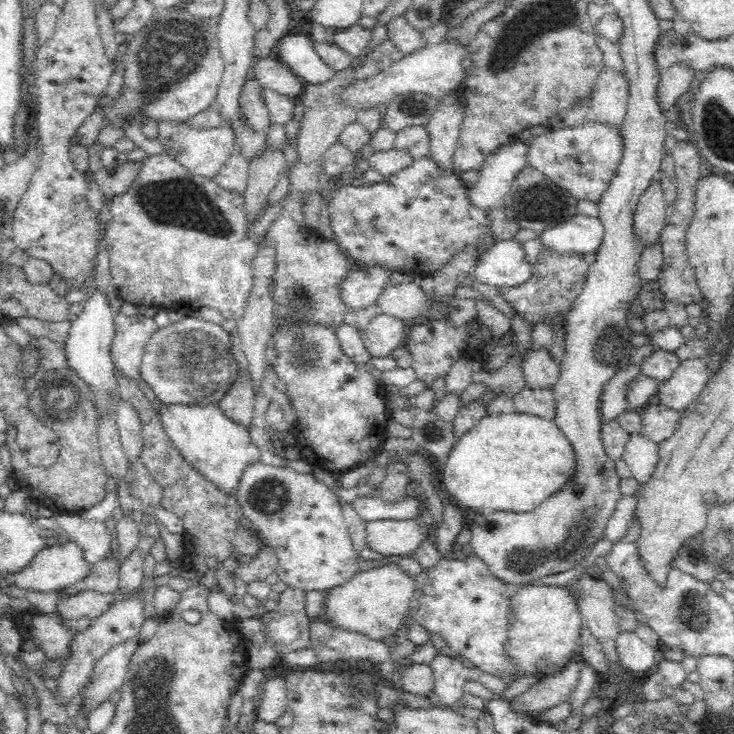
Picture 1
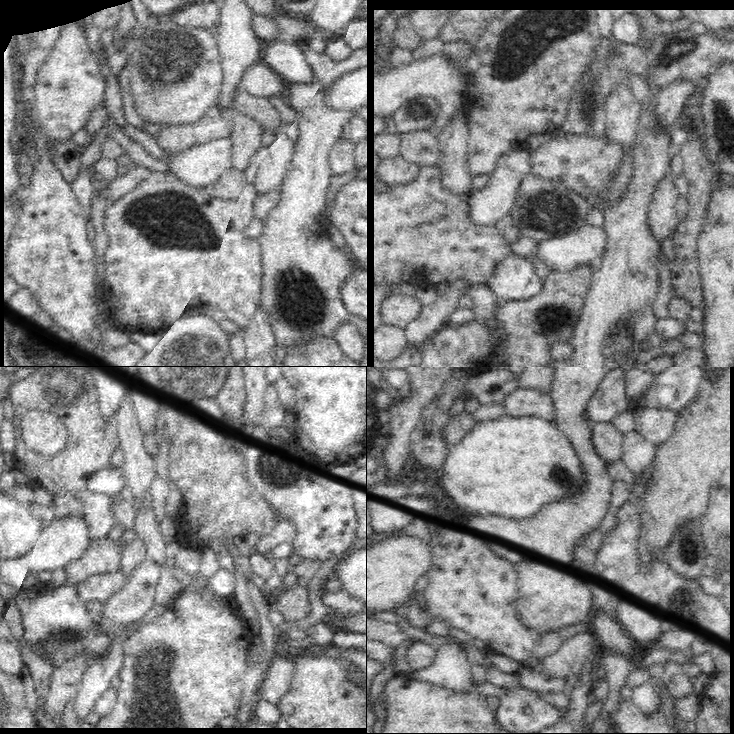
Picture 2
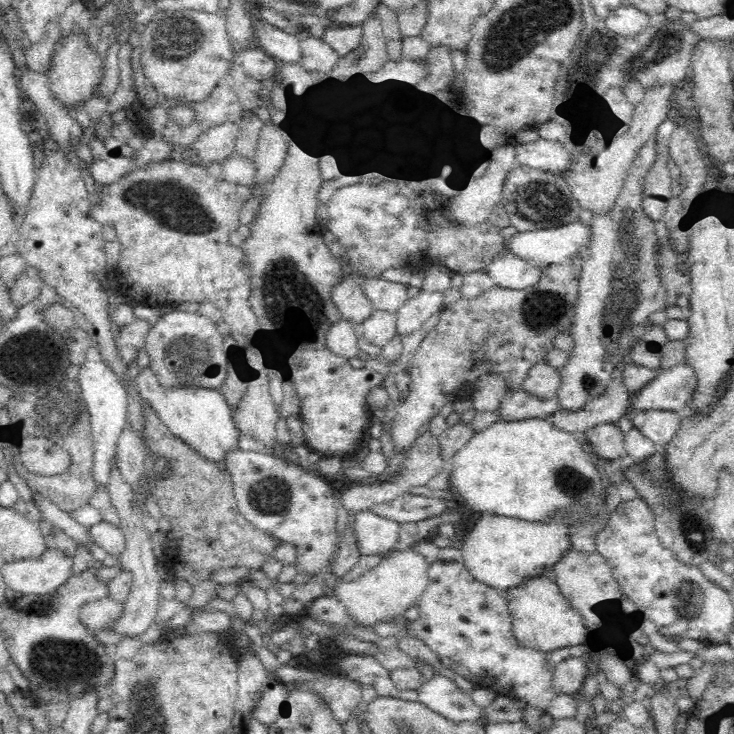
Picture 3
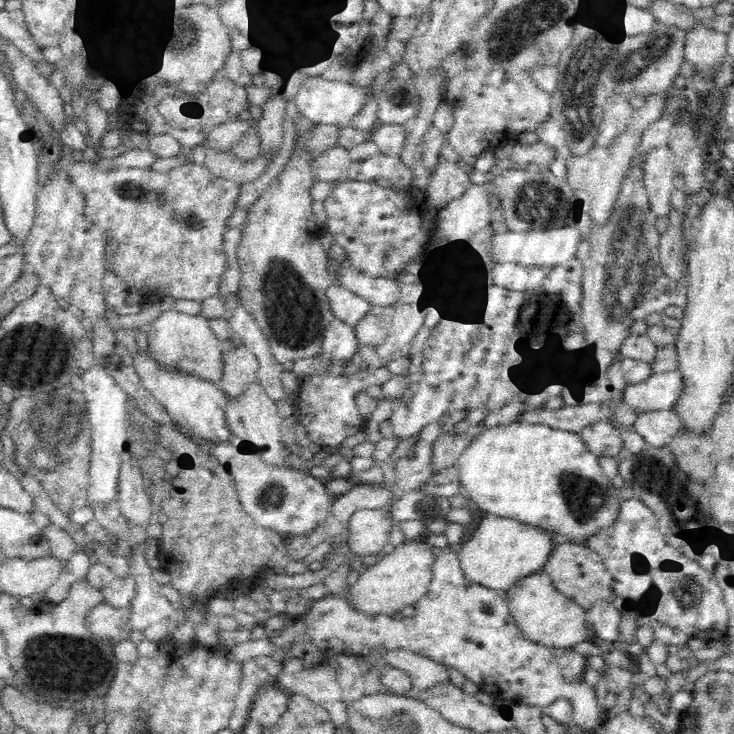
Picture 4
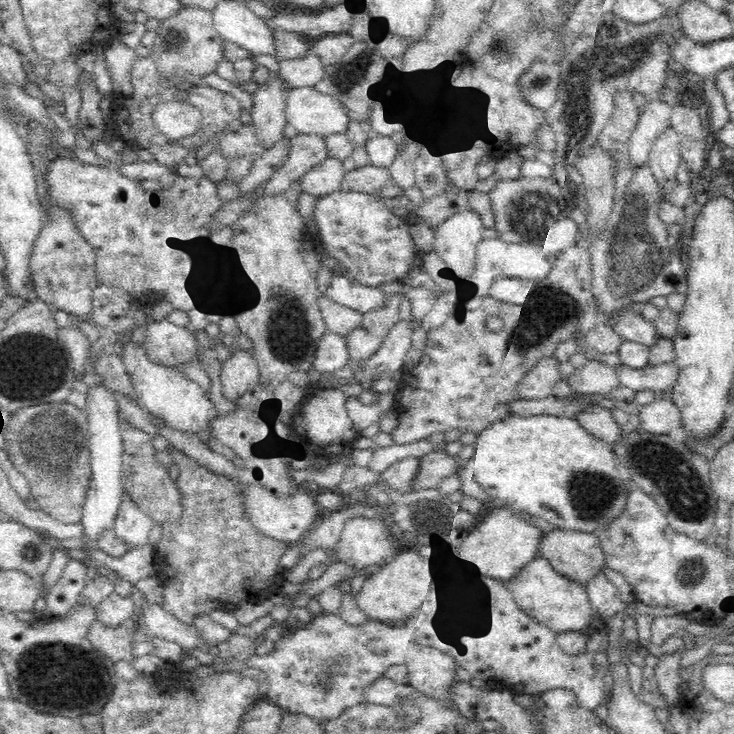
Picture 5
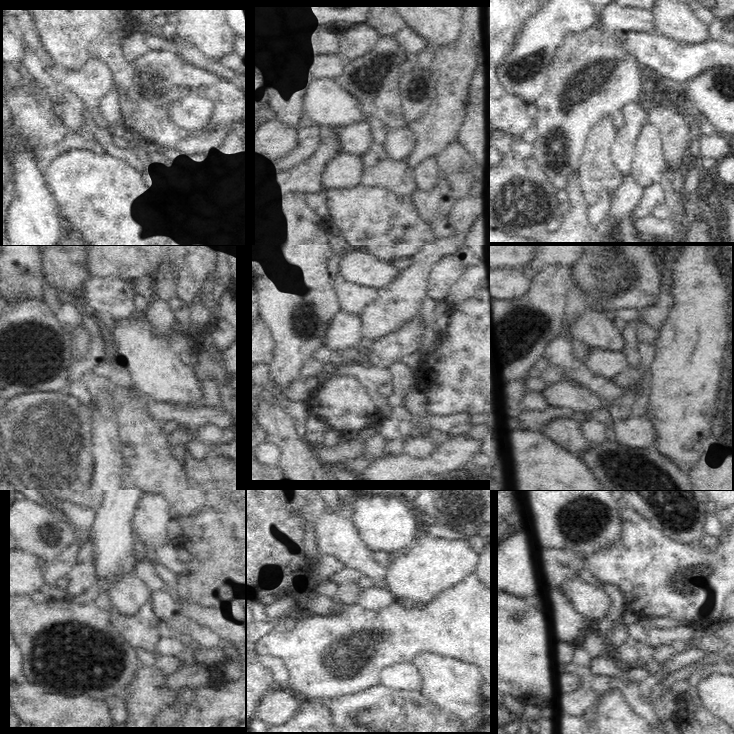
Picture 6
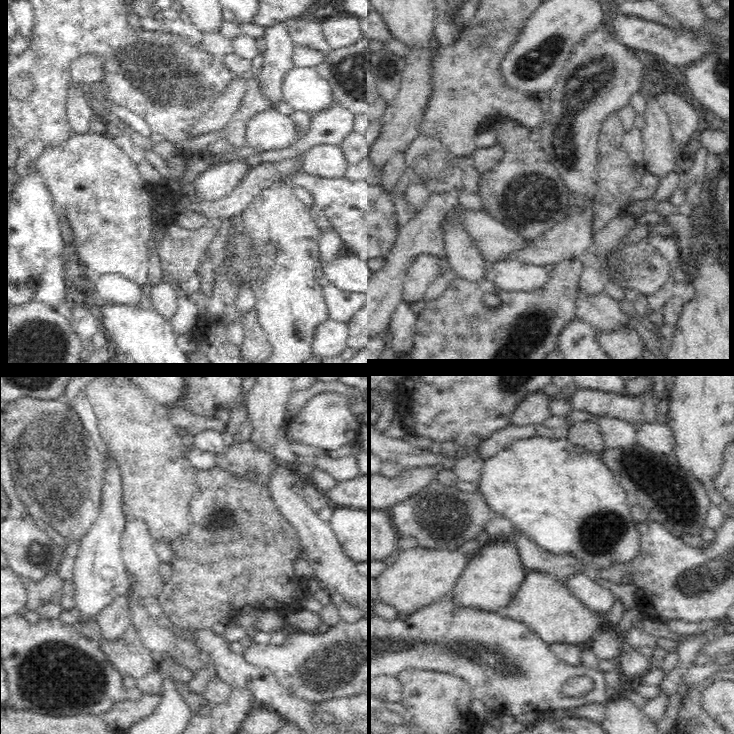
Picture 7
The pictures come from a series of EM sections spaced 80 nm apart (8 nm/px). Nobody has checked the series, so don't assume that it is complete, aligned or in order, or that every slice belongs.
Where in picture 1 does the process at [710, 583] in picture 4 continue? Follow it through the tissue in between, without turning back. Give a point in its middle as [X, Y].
[688, 617]

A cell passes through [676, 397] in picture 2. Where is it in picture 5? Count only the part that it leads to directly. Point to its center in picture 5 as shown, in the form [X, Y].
[660, 378]

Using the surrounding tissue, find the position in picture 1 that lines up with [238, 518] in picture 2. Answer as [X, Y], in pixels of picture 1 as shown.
[228, 546]

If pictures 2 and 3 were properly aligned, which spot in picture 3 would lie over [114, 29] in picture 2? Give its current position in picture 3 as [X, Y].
[119, 14]

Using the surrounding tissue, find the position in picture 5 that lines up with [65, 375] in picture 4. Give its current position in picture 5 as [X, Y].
[62, 387]

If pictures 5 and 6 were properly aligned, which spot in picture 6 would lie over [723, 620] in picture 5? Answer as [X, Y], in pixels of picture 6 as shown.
[720, 634]

